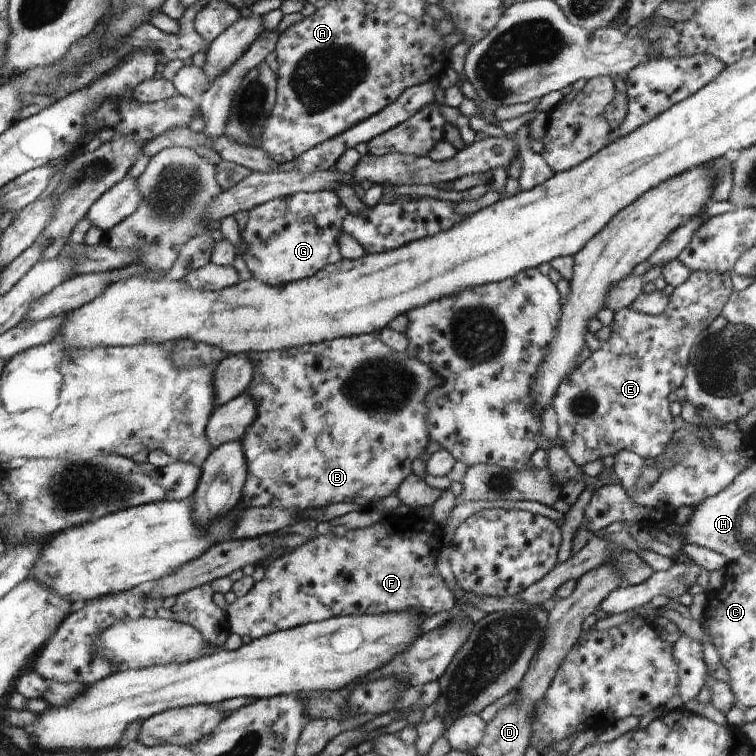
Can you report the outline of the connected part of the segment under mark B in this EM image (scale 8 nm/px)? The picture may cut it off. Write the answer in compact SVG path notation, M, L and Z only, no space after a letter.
M372 331L368 334L361 334L351 337L338 337L331 341L322 341L318 344L304 344L284 350L258 351L247 353L254 364L254 378L248 384L248 394L252 396L256 404L256 417L254 422L246 428L240 448L244 448L244 458L248 464L248 478L244 482L241 504L245 507L272 506L272 508L284 508L284 510L309 510L310 508L322 508L336 502L356 502L360 508L369 508L380 502L385 496L390 496L400 487L402 480L410 475L412 471L412 460L414 458L426 457L426 446L430 442L428 434L428 406L426 396L438 386L438 376L432 372L430 366L420 362L408 349L404 352L396 352L388 348L382 340L380 333Z

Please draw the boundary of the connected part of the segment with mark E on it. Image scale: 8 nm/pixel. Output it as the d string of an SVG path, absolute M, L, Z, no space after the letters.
M694 271L670 294L670 302L662 314L650 316L630 307L614 313L608 340L602 341L598 350L592 351L578 368L562 380L551 402L558 417L558 438L574 464L584 466L598 458L616 456L620 451L634 452L645 461L664 454L677 429L668 409L671 403L668 394L682 386L686 376L684 366L696 336L714 322L733 290L730 273Z

